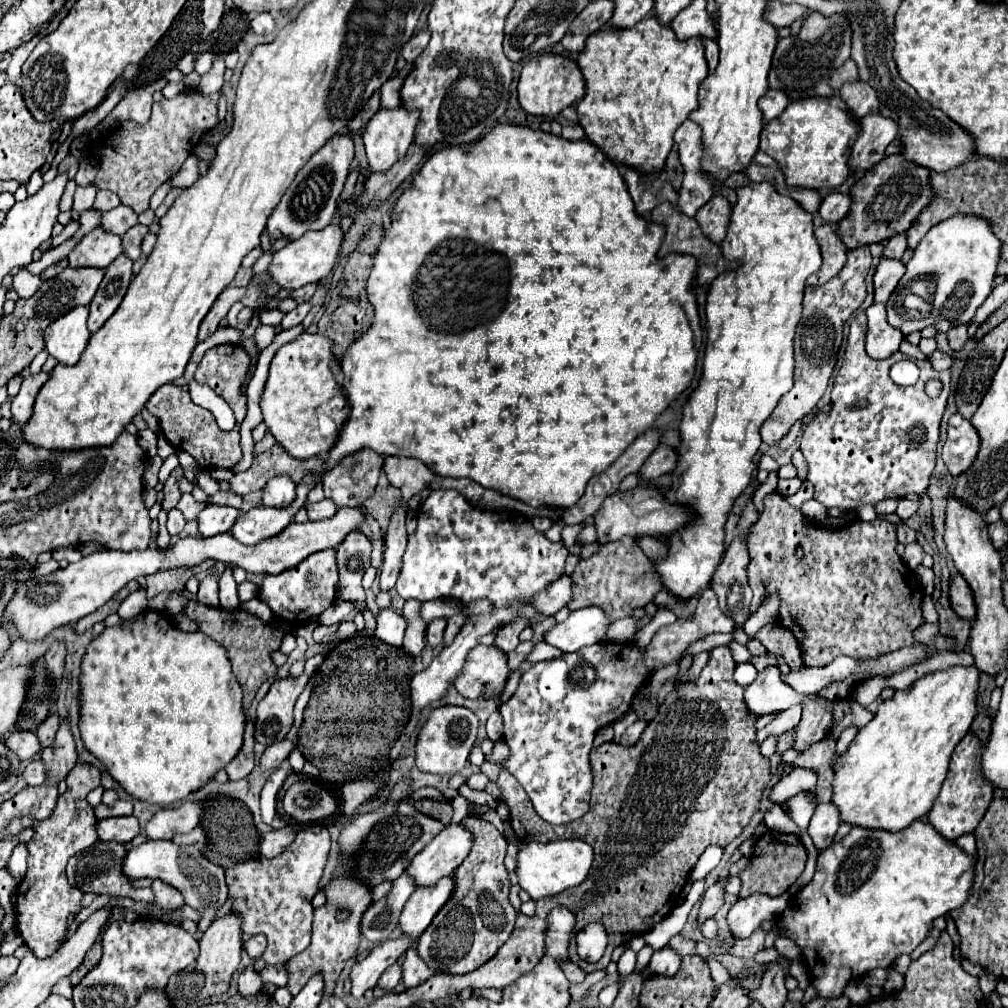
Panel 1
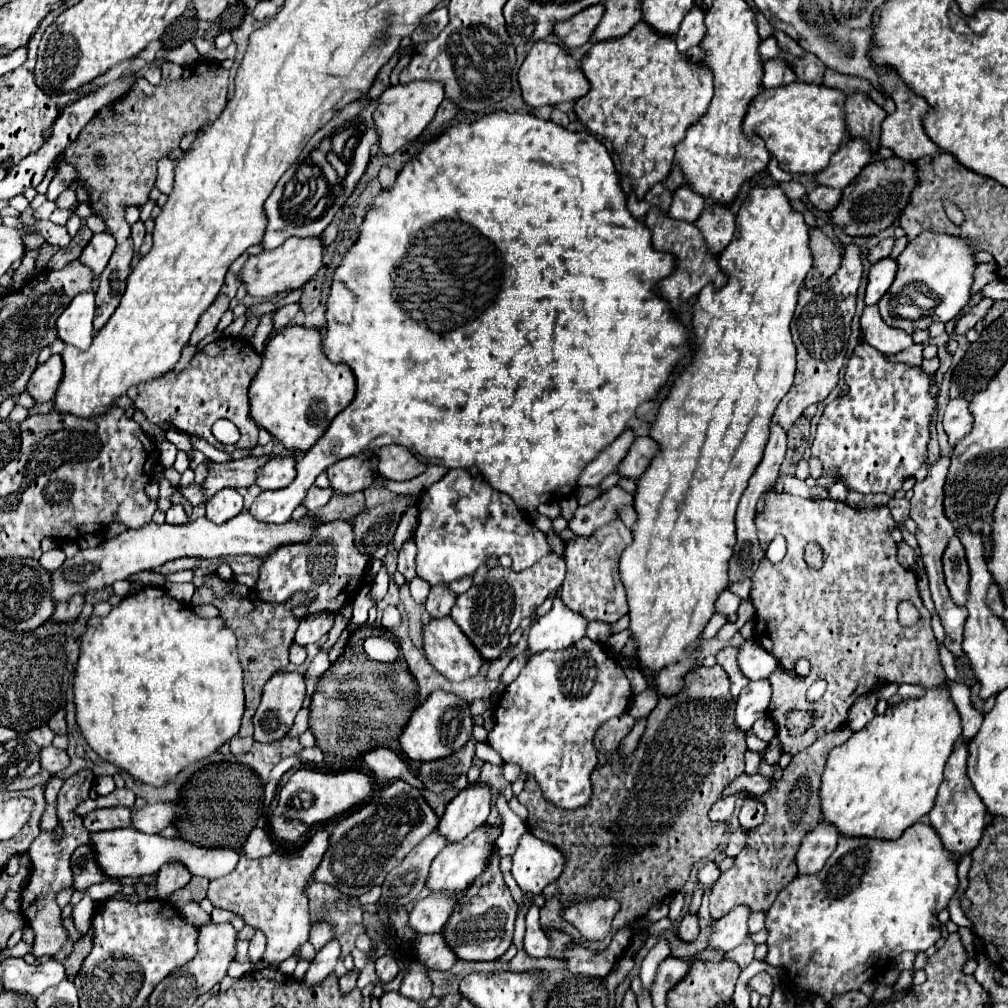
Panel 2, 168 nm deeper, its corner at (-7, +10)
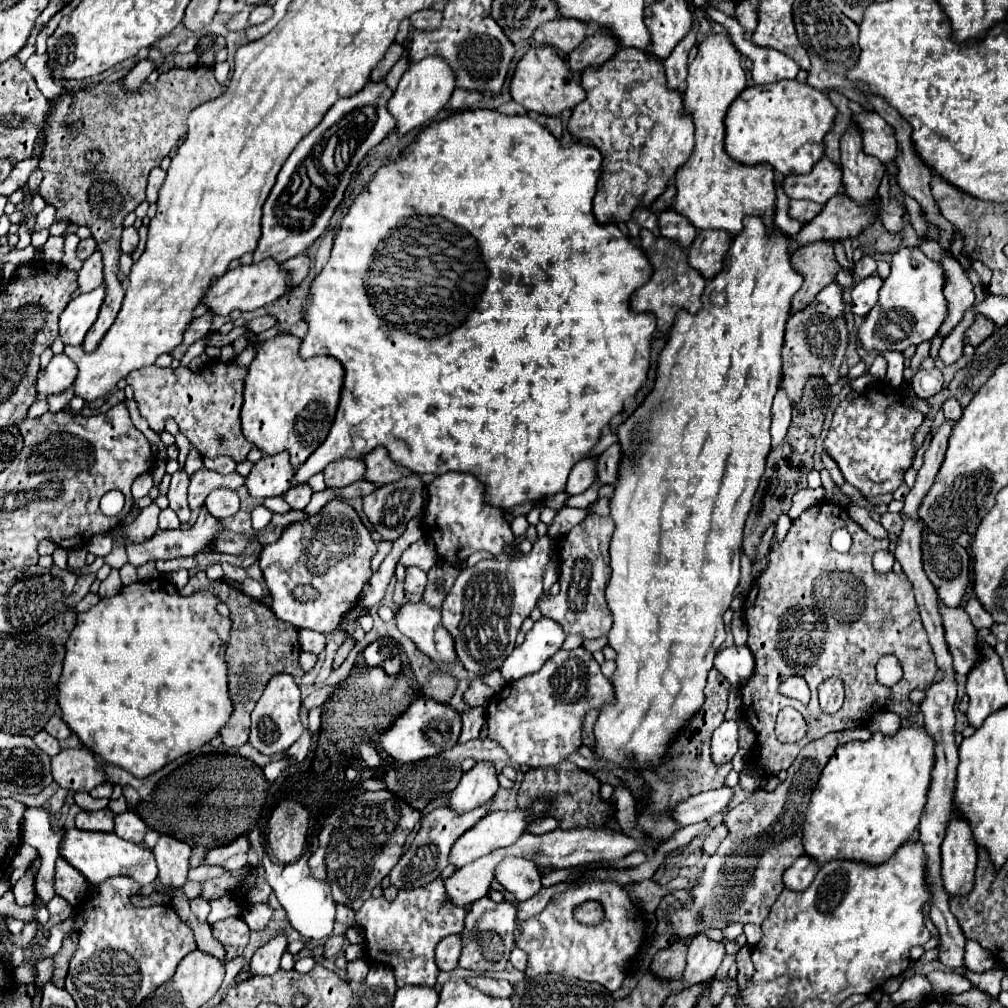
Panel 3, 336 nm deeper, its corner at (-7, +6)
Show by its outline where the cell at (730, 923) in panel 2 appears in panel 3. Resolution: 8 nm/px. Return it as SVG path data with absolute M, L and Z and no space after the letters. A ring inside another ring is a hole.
M696 935L688 943L686 969L682 973L684 987L704 983L716 975L724 957L724 945L718 941L710 941L706 935Z

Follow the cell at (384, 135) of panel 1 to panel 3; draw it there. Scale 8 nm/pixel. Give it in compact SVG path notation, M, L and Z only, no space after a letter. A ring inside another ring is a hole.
M430 55L430 57L424 57L416 65L408 65L406 73L402 75L398 83L396 93L388 101L388 109L394 115L396 125L398 125L396 127L398 135L406 135L408 131L430 123L436 117L436 113L442 111L442 107L448 103L454 89L456 89L456 75L452 73L452 67L444 59Z

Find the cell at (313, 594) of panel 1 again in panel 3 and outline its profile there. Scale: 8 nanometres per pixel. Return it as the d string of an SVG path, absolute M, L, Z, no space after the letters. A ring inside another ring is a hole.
M332 499L328 501L316 515L310 515L304 521L290 523L278 541L262 547L260 553L260 569L264 573L266 585L272 595L272 611L280 621L286 621L298 629L314 629L318 633L330 633L338 627L340 619L358 603L358 597L362 593L364 583L372 577L370 571L370 561L376 553L376 543L370 535L370 531L364 527L362 519L358 513L342 499ZM298 585L310 585L320 593L320 605L308 605L308 603L298 603L292 597L292 589Z

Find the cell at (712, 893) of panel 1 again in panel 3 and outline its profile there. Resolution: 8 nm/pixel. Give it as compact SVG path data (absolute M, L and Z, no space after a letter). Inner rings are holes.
M674 941L670 947L660 949L650 965L650 973L658 979L666 979L666 981L674 981L680 977L680 973L684 971L684 963L686 963L686 943L684 941Z

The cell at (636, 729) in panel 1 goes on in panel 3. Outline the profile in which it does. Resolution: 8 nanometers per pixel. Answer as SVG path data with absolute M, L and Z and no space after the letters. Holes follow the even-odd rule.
M592 711L592 713L588 713L588 717L584 717L584 721L582 721L582 741L584 741L584 745L588 745L588 747L594 745L592 725L594 725L594 721L596 721L596 717L598 717L598 711Z

